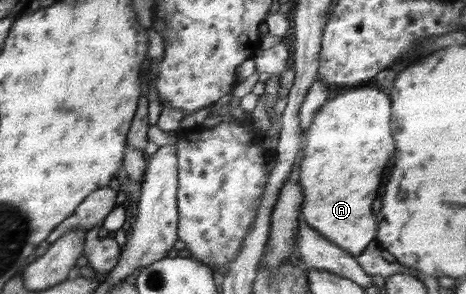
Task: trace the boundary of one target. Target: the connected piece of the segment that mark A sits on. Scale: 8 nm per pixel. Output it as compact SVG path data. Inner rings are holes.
M376 87L351 88L334 99L329 99L320 111L316 112L315 123L304 135L303 159L299 164L300 187L304 189L304 205L302 217L314 229L320 229L328 241L335 243L358 257L366 251L376 233L376 219L372 215L372 203L378 195L380 175L388 165L388 157L392 157L394 141L390 133L390 99L388 92L382 93Z

